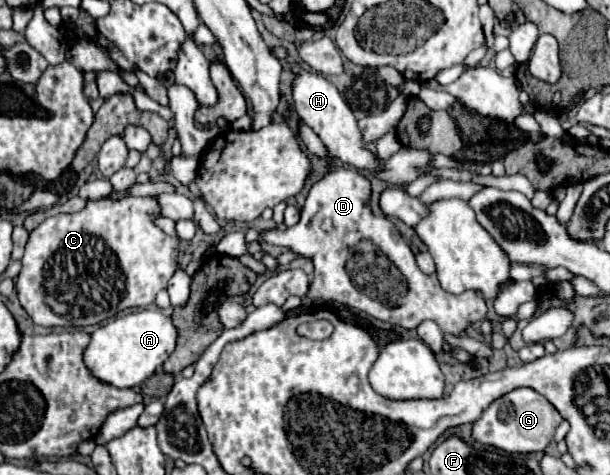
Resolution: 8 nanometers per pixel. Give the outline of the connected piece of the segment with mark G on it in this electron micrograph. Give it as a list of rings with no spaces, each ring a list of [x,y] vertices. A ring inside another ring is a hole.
[[[520,387],[496,399],[488,409],[484,409],[482,417],[474,421],[472,435],[484,445],[492,445],[508,453],[534,453],[546,449],[546,445],[554,439],[554,431],[560,421],[560,413],[546,397],[542,397],[534,389]]]

